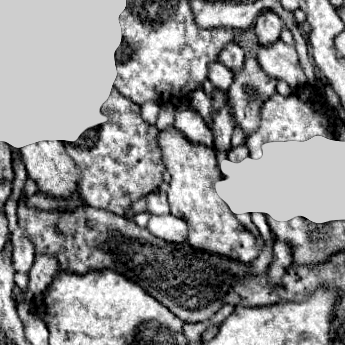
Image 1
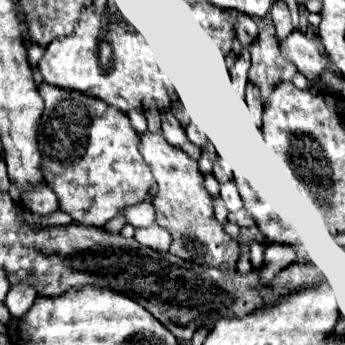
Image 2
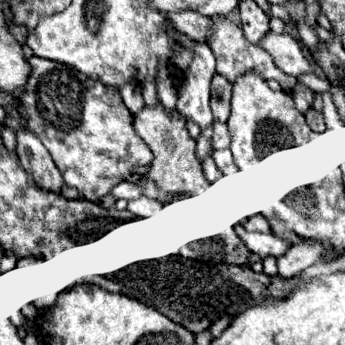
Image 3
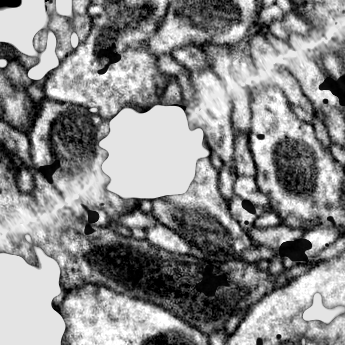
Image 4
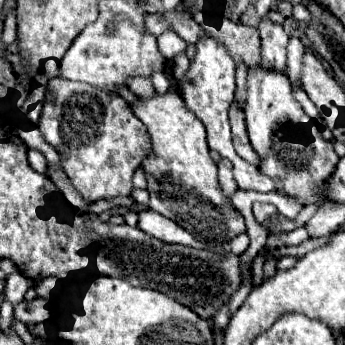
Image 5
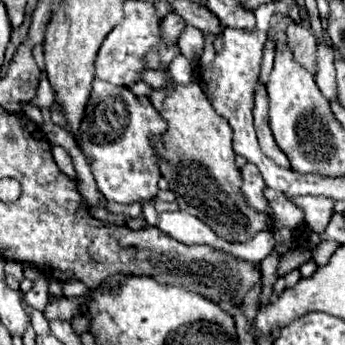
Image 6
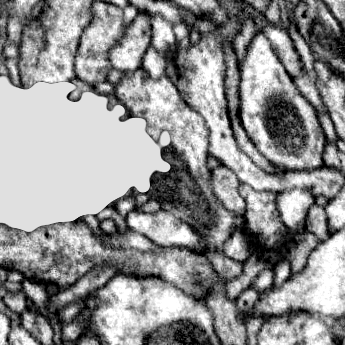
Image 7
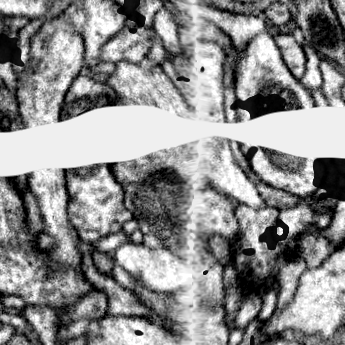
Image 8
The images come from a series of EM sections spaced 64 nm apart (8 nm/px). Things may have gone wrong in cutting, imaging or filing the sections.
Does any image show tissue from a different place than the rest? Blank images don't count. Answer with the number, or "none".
none

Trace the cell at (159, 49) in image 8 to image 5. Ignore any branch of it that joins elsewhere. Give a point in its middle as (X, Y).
(161, 80)

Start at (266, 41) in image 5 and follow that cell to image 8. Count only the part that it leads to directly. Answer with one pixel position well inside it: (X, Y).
(293, 54)

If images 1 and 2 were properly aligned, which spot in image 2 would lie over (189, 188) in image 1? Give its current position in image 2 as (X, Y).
(176, 200)

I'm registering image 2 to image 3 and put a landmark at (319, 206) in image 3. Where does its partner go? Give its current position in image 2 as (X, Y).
(331, 178)

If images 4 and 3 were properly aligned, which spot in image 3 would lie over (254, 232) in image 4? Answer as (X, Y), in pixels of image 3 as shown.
(250, 238)

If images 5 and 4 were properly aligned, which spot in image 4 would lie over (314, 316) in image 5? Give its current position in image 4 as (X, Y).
(317, 328)

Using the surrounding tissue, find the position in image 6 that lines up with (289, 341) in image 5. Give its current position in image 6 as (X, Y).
(312, 343)

